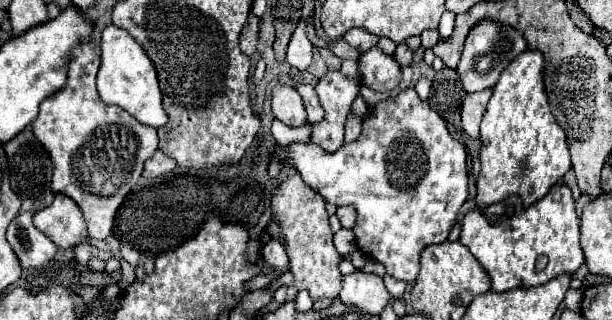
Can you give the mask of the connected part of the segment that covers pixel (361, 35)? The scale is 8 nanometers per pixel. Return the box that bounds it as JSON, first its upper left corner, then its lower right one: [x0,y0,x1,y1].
[343,27,379,53]

